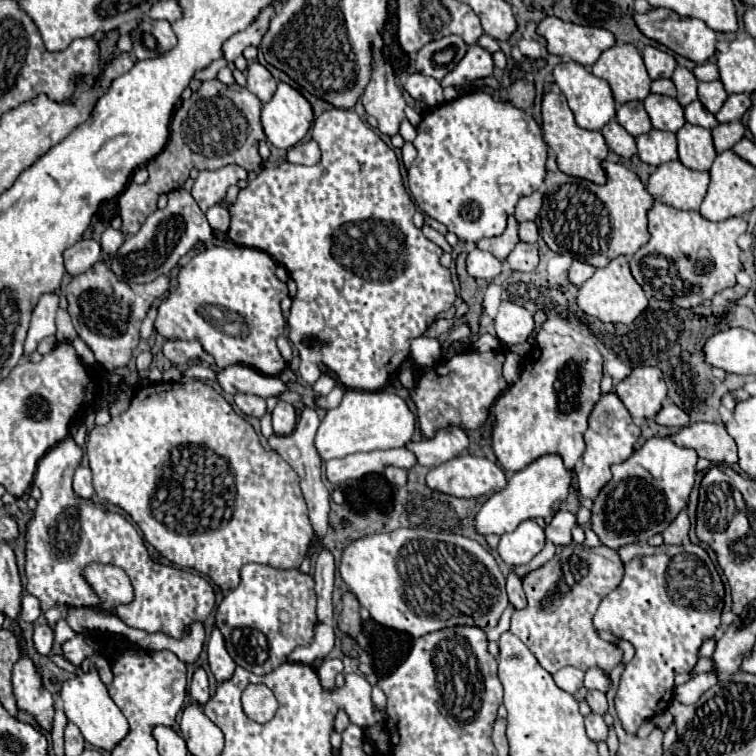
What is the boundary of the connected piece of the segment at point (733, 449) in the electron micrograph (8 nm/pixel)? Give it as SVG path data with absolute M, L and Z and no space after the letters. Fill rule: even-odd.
M693 423L681 427L673 435L673 441L681 447L697 451L699 457L705 457L711 463L727 463L727 465L737 463L737 445L723 425Z

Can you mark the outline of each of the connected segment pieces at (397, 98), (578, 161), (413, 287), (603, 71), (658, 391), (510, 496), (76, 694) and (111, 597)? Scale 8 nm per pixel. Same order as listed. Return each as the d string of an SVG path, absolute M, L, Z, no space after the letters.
M381 47L373 49L373 77L363 93L363 105L367 115L373 115L379 121L379 131L387 137L399 133L399 125L405 119L405 99L399 87L395 85L395 75L391 65L383 59Z
M549 91L543 95L541 115L543 115L543 125L541 125L543 127L543 139L549 145L549 149L553 149L559 169L567 175L583 177L583 179L589 179L593 183L603 185L607 181L607 177L601 169L601 161L607 157L607 143L605 143L603 135L599 131L581 129L573 119L573 113L567 105L567 99L561 93Z
M331 109L331 111L325 111L323 115L319 115L313 123L311 139L317 141L317 145L321 149L319 163L305 167L305 165L295 165L295 163L283 161L277 167L263 167L259 171L259 175L253 181L249 181L249 187L239 191L235 203L227 205L229 215L231 215L231 225L229 225L227 237L231 241L235 241L237 245L255 247L255 249L269 253L277 263L281 263L289 271L291 279L297 283L297 295L293 299L287 325L289 325L289 339L301 357L301 373L305 373L305 369L309 369L309 367L311 367L311 371L313 371L313 367L315 367L315 371L319 371L319 363L323 363L323 365L327 365L327 369L331 369L339 377L339 381L345 387L363 389L363 391L379 391L399 373L401 365L407 361L409 343L415 337L425 335L425 329L437 319L437 315L447 311L455 303L455 297L457 297L455 285L451 281L451 271L447 267L441 267L441 263L439 263L439 257L443 253L441 247L437 247L433 241L429 241L421 233L421 229L417 229L413 225L413 213L417 207L411 201L411 197L403 185L399 161L397 161L397 155L393 153L393 149L373 129L369 129L355 111L345 111L345 109Z
M615 45L603 51L591 67L591 73L611 85L617 103L643 101L649 95L651 77L641 53L633 45Z
M637 367L615 387L615 393L633 419L651 419L659 413L667 397L667 385L659 369Z
M545 455L527 465L523 471L517 471L509 475L505 489L493 493L479 509L475 515L475 531L479 535L489 535L489 533L509 533L513 531L519 523L535 517L549 517L553 515L559 505L565 501L569 493L573 471L567 469L561 461L559 455Z
M91 667L87 673L83 675L75 675L73 679L67 679L61 683L61 707L67 715L67 721L77 725L81 735L85 737L85 741L89 741L95 747L103 747L107 751L111 751L129 731L127 719L123 717L121 709L113 703L113 699L109 697L109 691L105 687L105 683L99 679L99 673L95 667Z
M91 563L83 569L83 579L99 597L99 605L91 607L103 615L113 615L113 609L133 601L133 585L127 573L115 565Z

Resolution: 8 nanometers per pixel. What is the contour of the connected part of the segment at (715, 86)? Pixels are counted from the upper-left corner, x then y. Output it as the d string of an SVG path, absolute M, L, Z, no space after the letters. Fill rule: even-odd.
M709 81L709 83L699 83L697 85L697 99L705 105L705 109L709 113L717 113L721 109L721 105L727 99L727 93L721 85L721 81Z

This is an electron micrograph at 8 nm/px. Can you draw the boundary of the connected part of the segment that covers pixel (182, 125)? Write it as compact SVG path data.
M217 79L203 81L201 89L175 111L165 149L149 161L149 181L145 185L129 183L119 195L119 217L123 221L121 231L127 237L135 235L143 221L157 211L157 197L183 187L193 167L219 169L235 163L247 171L257 171L261 167L257 145L265 139L259 113L261 101L247 87L239 87L237 83L223 85Z

